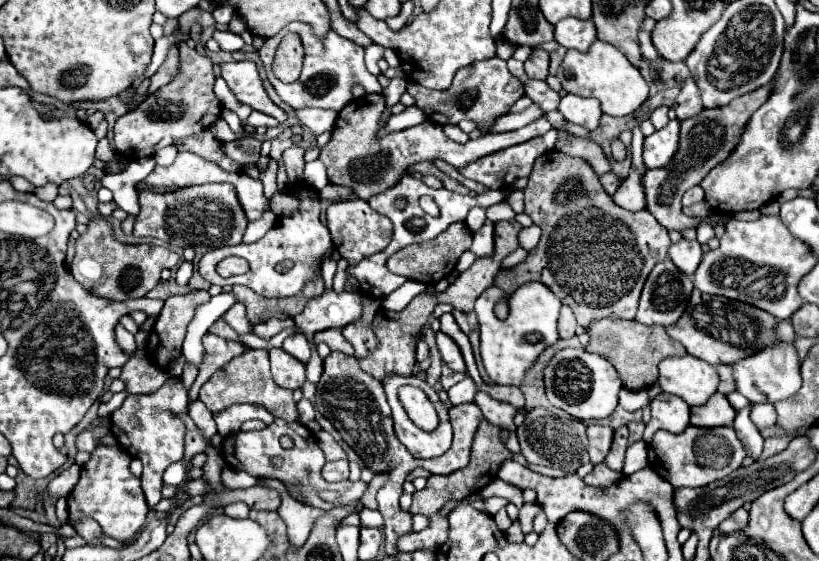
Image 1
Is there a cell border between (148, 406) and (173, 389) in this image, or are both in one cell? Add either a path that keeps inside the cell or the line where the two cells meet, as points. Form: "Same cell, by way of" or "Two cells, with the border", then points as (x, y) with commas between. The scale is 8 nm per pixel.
Same cell, by way of (160, 400)

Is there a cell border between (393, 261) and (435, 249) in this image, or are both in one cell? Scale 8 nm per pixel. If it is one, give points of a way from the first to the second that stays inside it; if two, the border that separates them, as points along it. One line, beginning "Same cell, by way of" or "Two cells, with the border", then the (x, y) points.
Same cell, by way of (414, 250)

